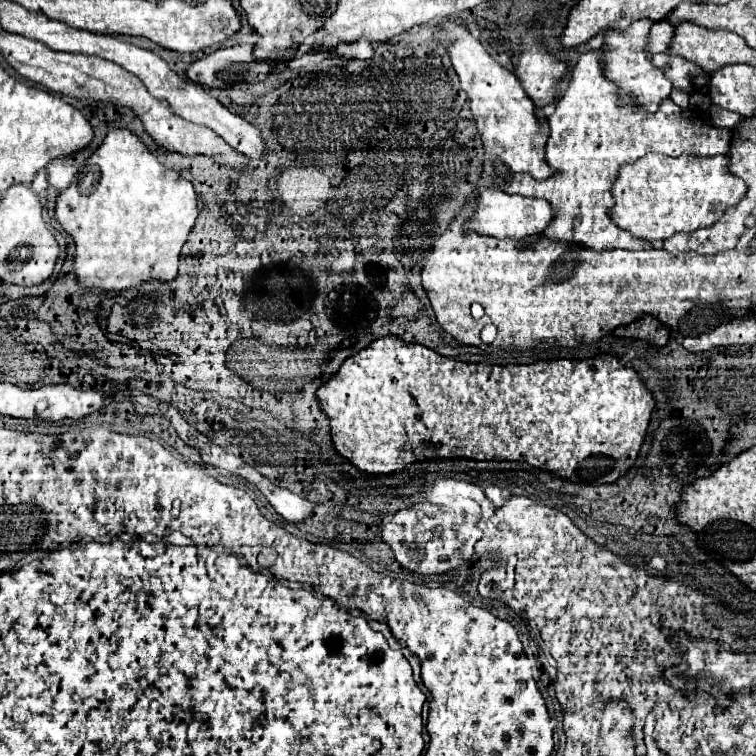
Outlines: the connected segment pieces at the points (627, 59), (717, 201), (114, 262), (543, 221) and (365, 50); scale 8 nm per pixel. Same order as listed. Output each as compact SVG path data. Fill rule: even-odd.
M640 19L634 21L628 29L624 31L606 31L604 33L604 43L606 43L606 59L604 59L604 67L606 67L606 77L610 77L612 81L616 81L624 93L632 93L638 101L638 105L642 103L648 111L656 111L660 101L666 99L672 91L672 83L664 77L664 73L652 65L652 53L646 49L648 45L648 35L652 29L654 21L648 19Z
M648 153L634 163L622 165L612 187L614 207L610 209L610 219L624 231L646 241L666 241L676 233L692 233L700 227L714 225L726 209L736 207L746 195L746 183L730 171L728 155L700 157L700 155L680 155L668 157L658 153Z
M112 129L108 131L106 139L102 141L102 145L84 161L84 169L76 175L76 181L58 195L58 201L56 201L56 221L72 235L74 243L76 243L76 257L74 257L74 269L76 269L76 277L82 281L84 287L94 287L94 289L100 289L100 291L122 291L122 289L128 289L128 287L134 287L142 281L148 281L148 279L162 279L162 281L172 281L176 275L178 275L178 261L180 261L180 249L182 245L186 243L194 223L196 223L196 217L198 217L198 197L196 197L196 191L192 187L190 181L182 179L180 173L168 169L166 165L162 165L156 155L138 139L138 135L130 129Z
M482 189L476 203L478 203L476 215L466 223L466 229L482 233L482 235L492 235L496 239L504 239L504 237L522 239L522 237L528 237L534 233L542 233L554 217L552 205L546 203L544 199L530 199L524 195L508 195L500 189Z
M358 39L354 43L340 43L336 47L336 51L330 51L330 55L338 55L338 57L350 57L350 59L370 59L372 57L372 45L364 39Z

